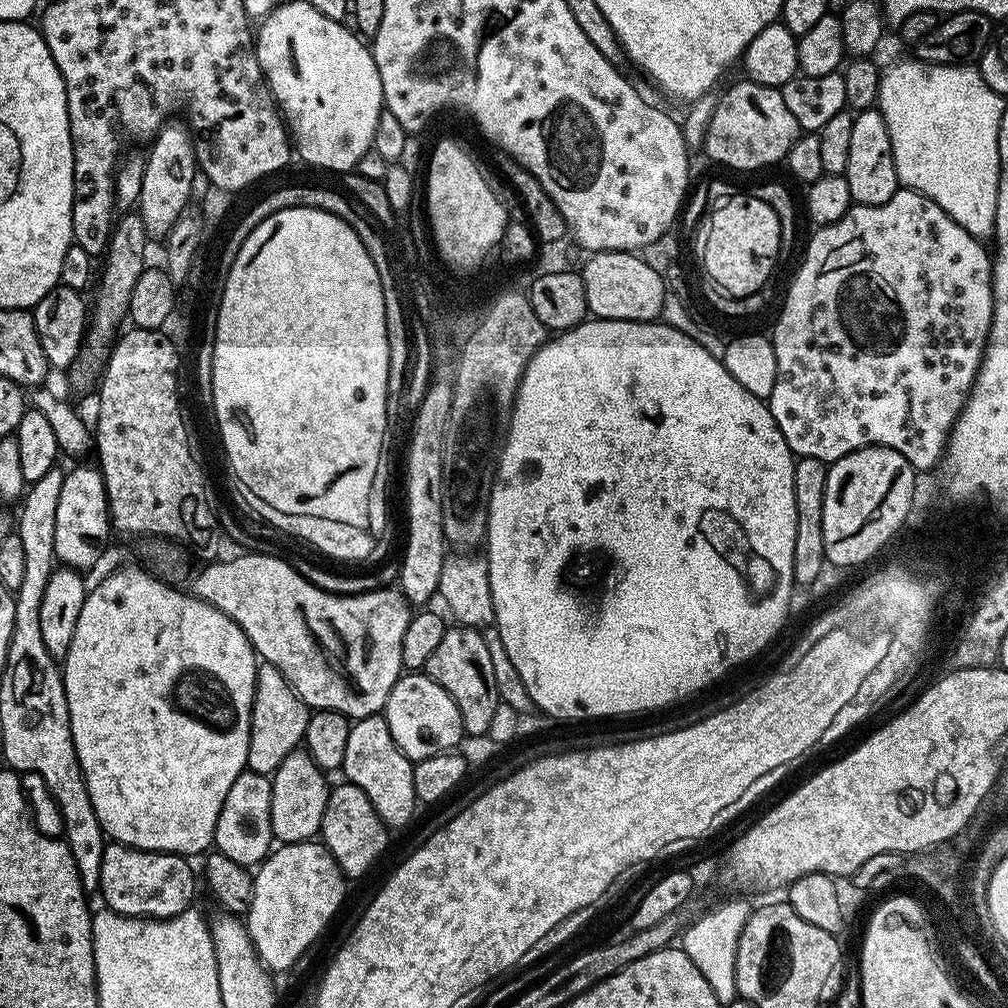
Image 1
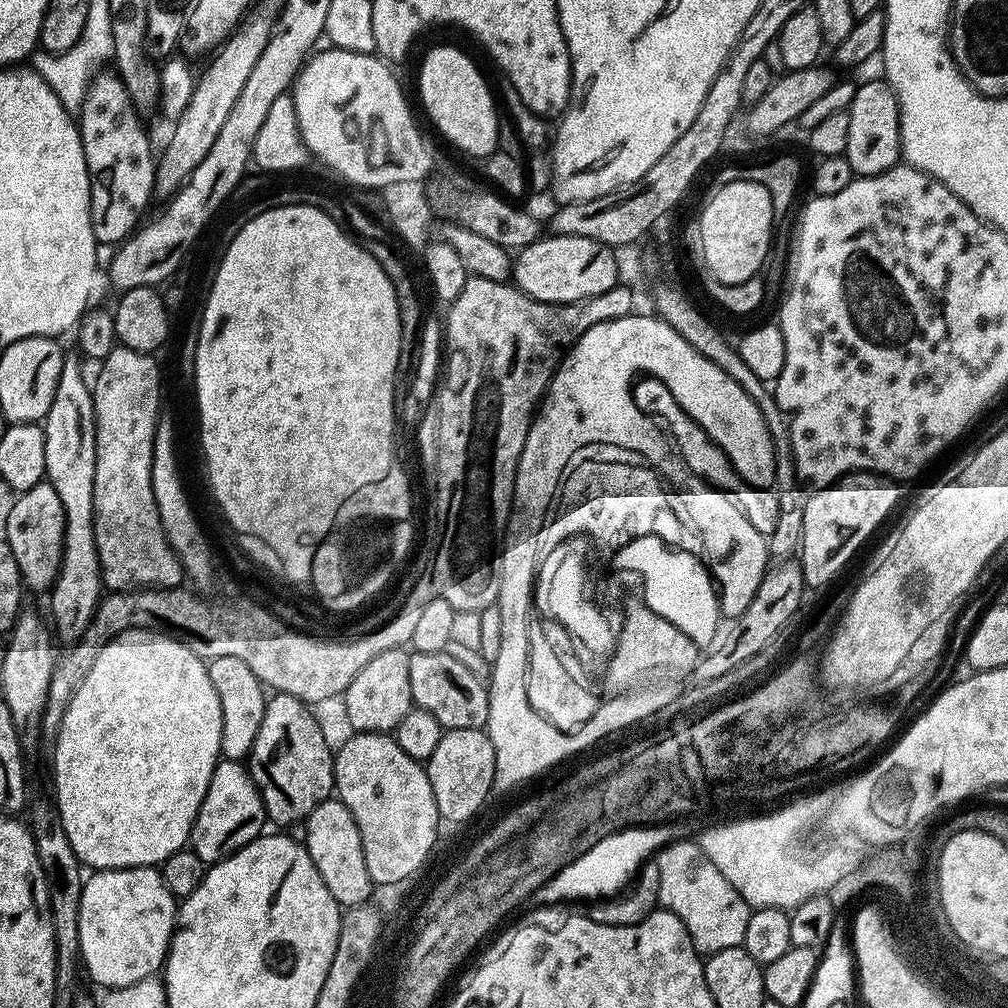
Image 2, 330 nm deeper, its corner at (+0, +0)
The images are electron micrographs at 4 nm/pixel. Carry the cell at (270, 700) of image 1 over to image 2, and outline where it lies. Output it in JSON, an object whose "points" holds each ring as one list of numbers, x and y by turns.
{"points":[[214,658,207,661,208,677,218,694,218,702,222,710,222,742,220,755,225,760,247,761,254,746,254,738,258,738,258,726,262,726,262,714,266,703,266,689,260,680,242,662,242,658]]}

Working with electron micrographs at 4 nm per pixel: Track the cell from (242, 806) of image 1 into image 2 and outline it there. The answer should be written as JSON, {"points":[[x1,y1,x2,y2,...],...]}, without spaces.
{"points":[[221,759,210,778,206,798,192,827,191,851,196,852,205,865,211,866,256,839,265,831,264,824,266,825,264,803,247,767,238,760]]}

